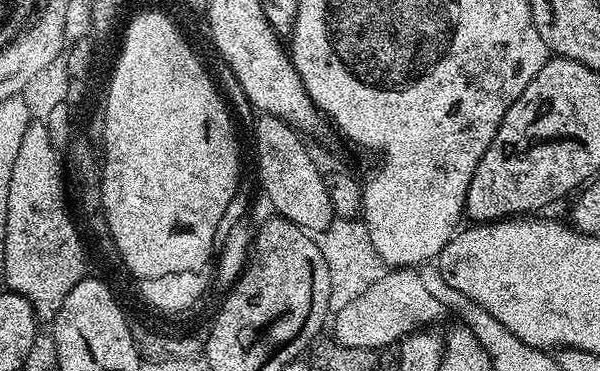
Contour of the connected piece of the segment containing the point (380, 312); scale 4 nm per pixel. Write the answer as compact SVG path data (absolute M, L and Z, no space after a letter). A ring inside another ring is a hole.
M395 267L380 276L377 287L364 288L353 303L345 303L345 307L338 309L333 317L333 337L343 347L383 351L386 345L394 346L410 333L435 327L448 313L449 310L421 284L414 268Z

